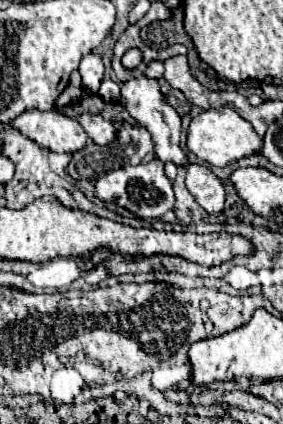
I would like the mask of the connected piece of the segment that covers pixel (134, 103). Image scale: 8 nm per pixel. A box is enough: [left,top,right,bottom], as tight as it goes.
[121,76,189,166]

